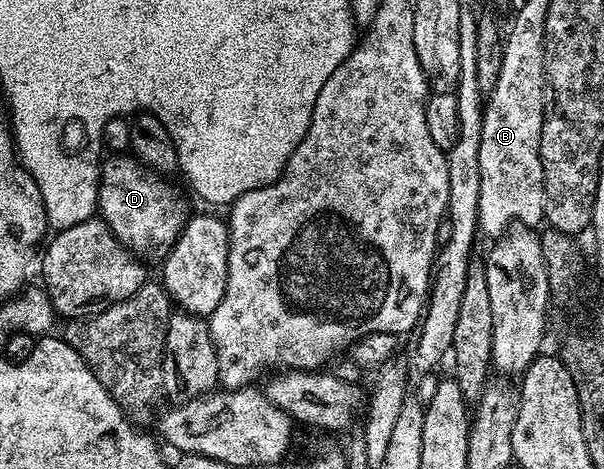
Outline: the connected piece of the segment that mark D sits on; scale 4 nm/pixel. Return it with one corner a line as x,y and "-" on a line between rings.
117,155
109,160
113,161
106,165
104,162
99,169
97,207
101,220
106,221
114,235
134,253
160,258
173,248
185,227
184,203
177,198
176,191
163,182
166,180
132,156

